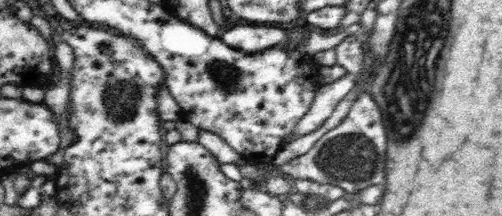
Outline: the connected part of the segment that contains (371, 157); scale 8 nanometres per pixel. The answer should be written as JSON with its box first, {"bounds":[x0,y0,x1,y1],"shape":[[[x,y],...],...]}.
{"bounds":[278,92,386,194],"shape":[[[362,92],[353,101],[348,115],[340,125],[327,131],[314,147],[278,167],[280,175],[294,180],[310,180],[320,184],[336,185],[346,194],[354,194],[360,189],[384,183],[386,179],[386,129],[382,123],[382,113],[371,94]]]}

